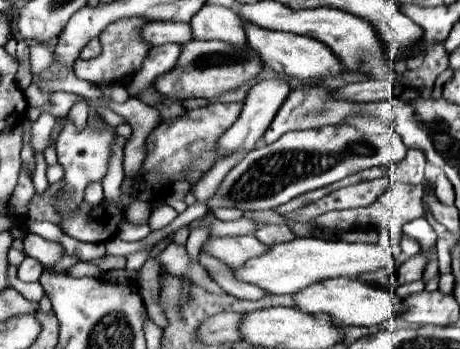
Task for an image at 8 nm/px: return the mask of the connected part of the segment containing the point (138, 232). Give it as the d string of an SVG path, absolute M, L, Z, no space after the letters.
M121 222L121 228L117 232L117 236L125 242L137 242L137 240L143 240L147 234L149 234L149 226L143 224L143 226L131 226L127 222Z

